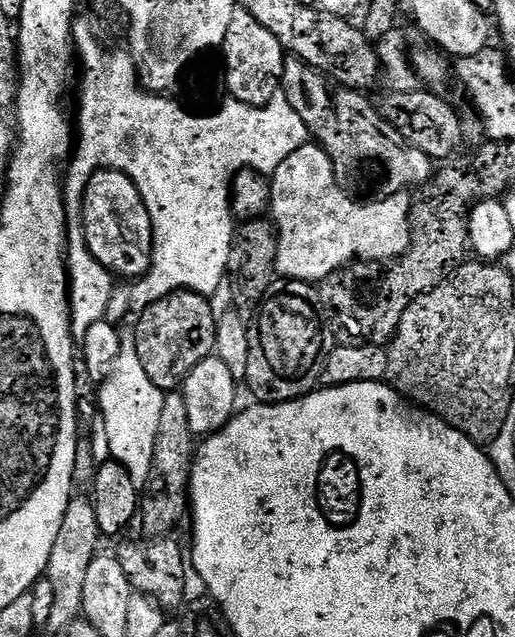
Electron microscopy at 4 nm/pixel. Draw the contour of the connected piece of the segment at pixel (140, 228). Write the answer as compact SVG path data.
M100 169L84 183L83 190L85 207L79 217L86 226L91 256L118 279L143 278L153 259L153 225L135 184L123 172Z

